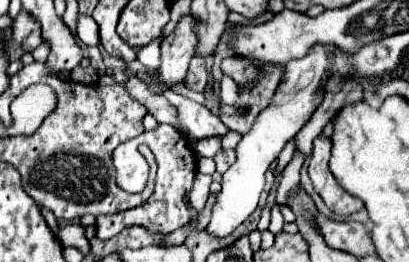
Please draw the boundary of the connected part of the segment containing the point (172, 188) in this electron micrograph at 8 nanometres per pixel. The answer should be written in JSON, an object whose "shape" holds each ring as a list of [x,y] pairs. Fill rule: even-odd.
{"shape":[[[158,125],[158,129],[154,129],[154,131],[142,133],[138,137],[138,143],[148,145],[152,149],[152,153],[156,153],[156,163],[158,163],[156,189],[154,189],[152,197],[144,205],[138,205],[136,209],[114,213],[114,215],[100,215],[96,219],[96,235],[104,241],[116,237],[122,229],[132,227],[132,225],[140,225],[152,233],[172,233],[190,221],[188,207],[184,205],[182,199],[192,187],[192,181],[196,175],[196,157],[194,157],[194,151],[190,149],[186,137],[180,135],[180,131],[172,129],[170,125]]]}

